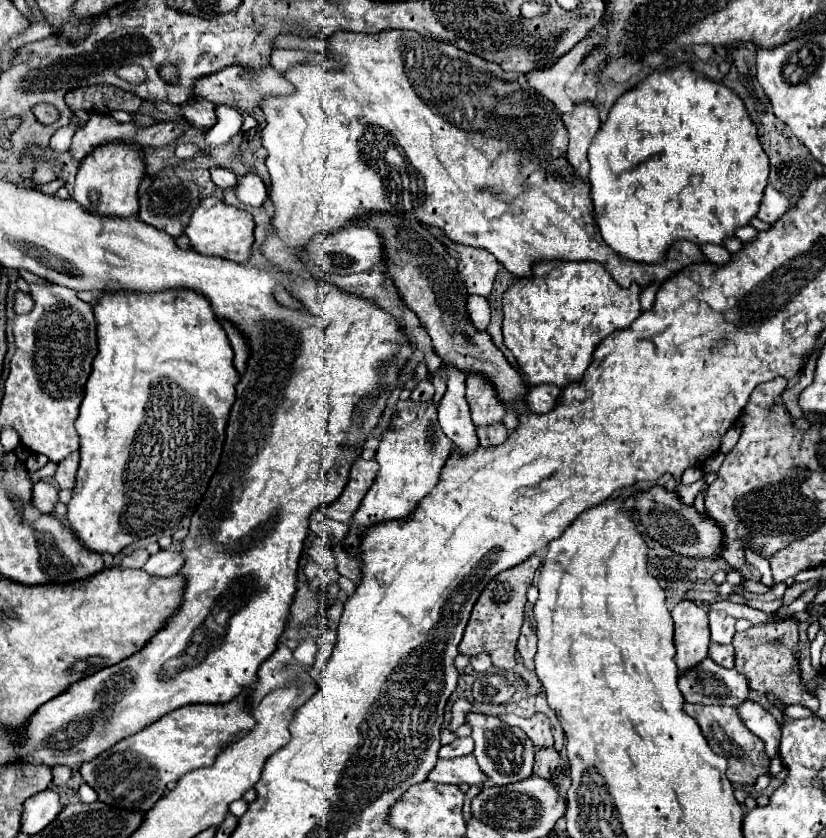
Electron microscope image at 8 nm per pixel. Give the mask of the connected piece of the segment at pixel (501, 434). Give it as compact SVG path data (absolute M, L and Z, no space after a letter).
M502 422L494 426L476 426L476 432L478 432L478 440L482 446L494 446L508 438L508 430Z

